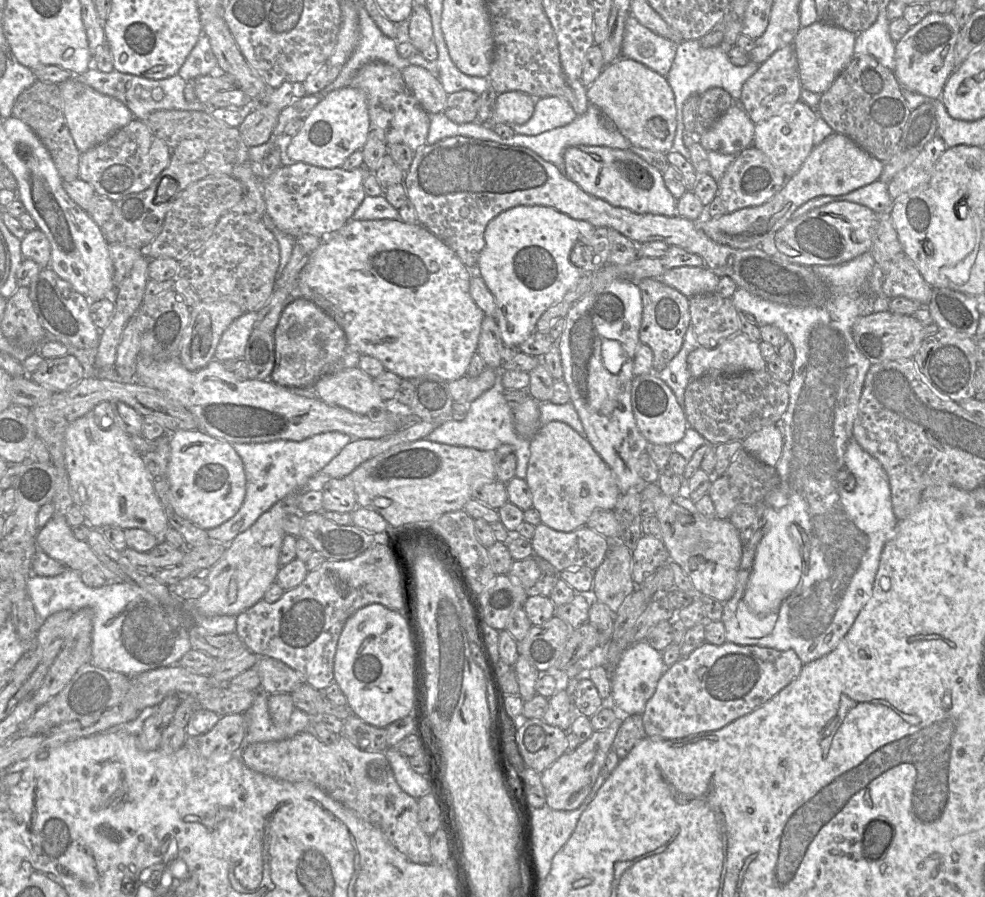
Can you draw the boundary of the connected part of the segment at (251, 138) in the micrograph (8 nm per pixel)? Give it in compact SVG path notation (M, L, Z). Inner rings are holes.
M260 102L247 115L238 127L248 147L267 143L273 137L280 110L273 104Z

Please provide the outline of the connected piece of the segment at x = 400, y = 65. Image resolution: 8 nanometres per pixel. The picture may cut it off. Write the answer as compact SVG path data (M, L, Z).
M358 4L358 17L359 17L359 37L358 37L358 43L349 57L349 59L345 62L345 64L341 67L340 74L337 76L337 78L332 81L330 84L328 84L324 90L315 95L320 95L321 98L325 95L327 95L329 92L343 88L348 87L359 71L359 69L364 66L365 64L373 61L382 61L385 63L388 63L390 65L395 66L400 71L402 71L405 67L409 65L417 65L426 68L433 76L437 77L439 79L439 70L436 60L427 60L422 56L422 53L414 53L408 58L403 58L399 55L397 51L397 41L394 38L390 38L386 36L376 25L374 20L371 18L367 10L364 8L364 6Z

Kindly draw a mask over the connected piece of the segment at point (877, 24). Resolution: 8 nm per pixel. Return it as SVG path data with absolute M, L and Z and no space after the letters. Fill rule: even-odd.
M880 11L876 21L855 39L854 55L872 55L883 66L894 72L895 45L889 33L887 11Z

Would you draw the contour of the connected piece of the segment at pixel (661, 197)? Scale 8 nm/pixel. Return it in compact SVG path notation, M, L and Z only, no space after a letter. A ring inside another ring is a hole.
M578 145L565 149L564 174L586 193L638 214L677 215L677 199L667 189L662 172L629 149Z

